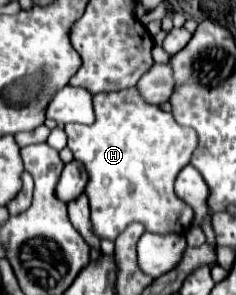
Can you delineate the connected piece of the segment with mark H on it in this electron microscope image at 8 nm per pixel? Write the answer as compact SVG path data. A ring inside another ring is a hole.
M126 88L122 92L108 92L94 96L94 114L96 122L90 126L84 124L66 124L68 148L74 154L74 160L82 162L88 184L86 196L92 210L92 232L100 240L116 240L126 226L132 222L144 224L148 232L154 234L186 234L190 230L190 220L194 220L194 210L182 202L174 192L176 174L190 162L190 156L198 144L194 130L180 126L172 114L144 102L136 90Z

